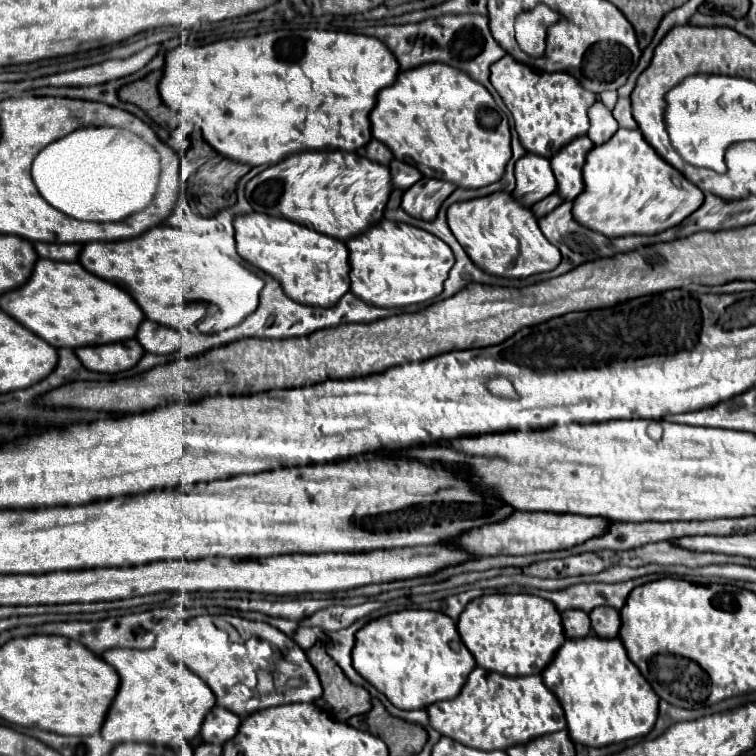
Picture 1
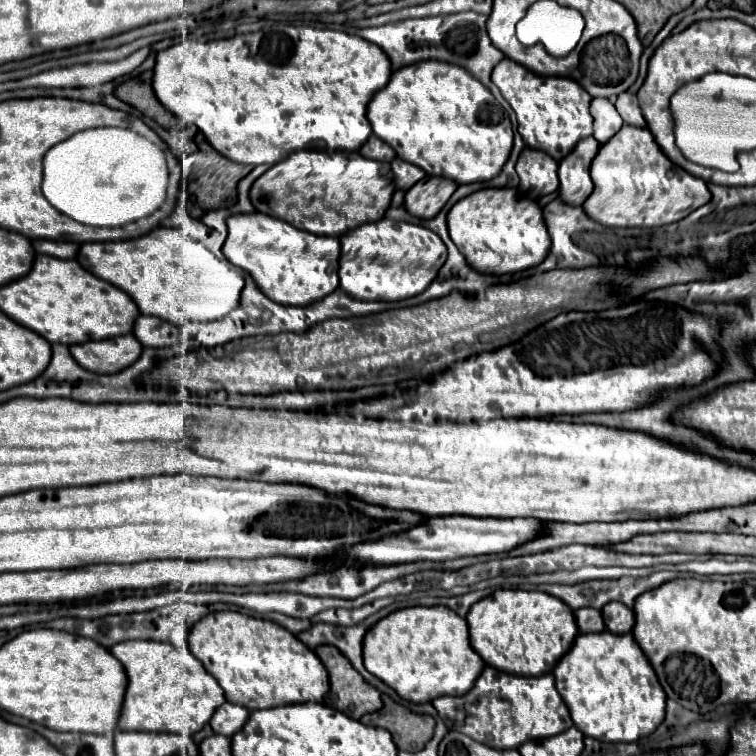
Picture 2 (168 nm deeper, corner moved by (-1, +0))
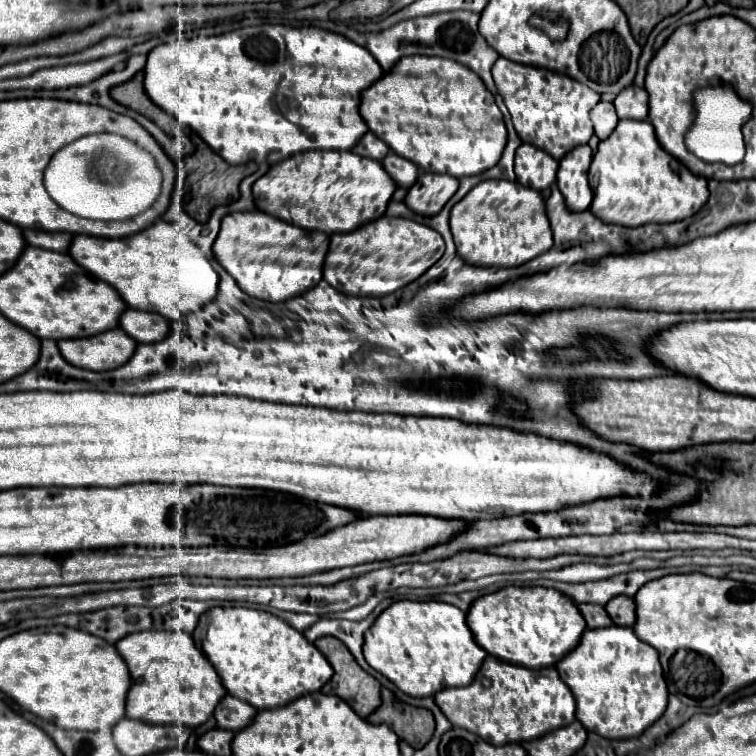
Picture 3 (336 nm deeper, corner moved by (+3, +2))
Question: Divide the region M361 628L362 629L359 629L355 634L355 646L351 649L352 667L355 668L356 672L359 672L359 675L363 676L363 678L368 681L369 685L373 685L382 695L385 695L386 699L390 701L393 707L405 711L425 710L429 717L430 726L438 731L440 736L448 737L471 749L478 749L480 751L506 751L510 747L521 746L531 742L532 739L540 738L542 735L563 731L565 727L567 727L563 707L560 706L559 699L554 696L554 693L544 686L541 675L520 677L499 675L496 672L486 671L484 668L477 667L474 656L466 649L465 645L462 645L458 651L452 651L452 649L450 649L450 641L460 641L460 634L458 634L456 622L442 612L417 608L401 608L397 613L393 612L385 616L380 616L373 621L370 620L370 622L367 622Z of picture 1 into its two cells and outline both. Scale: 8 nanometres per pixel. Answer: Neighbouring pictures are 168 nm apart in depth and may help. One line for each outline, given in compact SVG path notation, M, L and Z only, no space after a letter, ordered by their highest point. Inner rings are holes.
M401 608L397 613L393 612L388 615L386 614L385 616L380 616L373 621L370 620L370 622L367 622L361 628L362 629L359 629L355 634L355 646L351 649L352 667L355 668L356 672L359 672L359 675L363 676L363 678L368 681L369 685L373 685L373 687L376 687L382 695L385 695L386 699L390 701L393 707L401 710L426 710L429 705L432 705L432 703L455 699L455 697L460 694L463 685L466 684L468 675L470 675L471 671L477 666L474 656L470 651L468 651L468 649L466 649L465 645L462 645L458 651L452 651L452 649L450 649L450 641L460 641L460 634L458 634L456 622L453 621L453 619L450 619L448 615L444 615L444 613L439 611Z
M477 666L468 675L466 684L455 699L432 703L425 711L430 726L438 731L440 736L480 751L506 751L510 747L521 746L532 739L563 731L567 727L563 707L554 693L544 686L541 675L507 677Z

